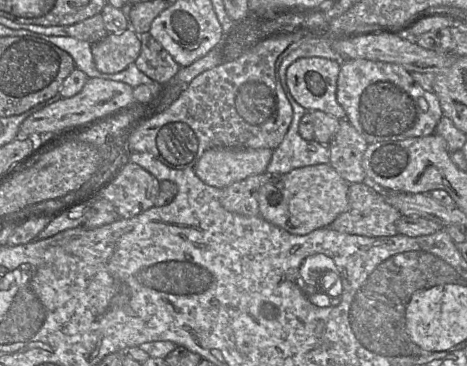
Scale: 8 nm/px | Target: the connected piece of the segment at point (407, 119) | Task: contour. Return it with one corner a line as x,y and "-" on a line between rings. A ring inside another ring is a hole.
344,60
338,75
336,96
346,112
346,119
368,144
431,135
443,116
437,95
425,91
410,72
394,63

